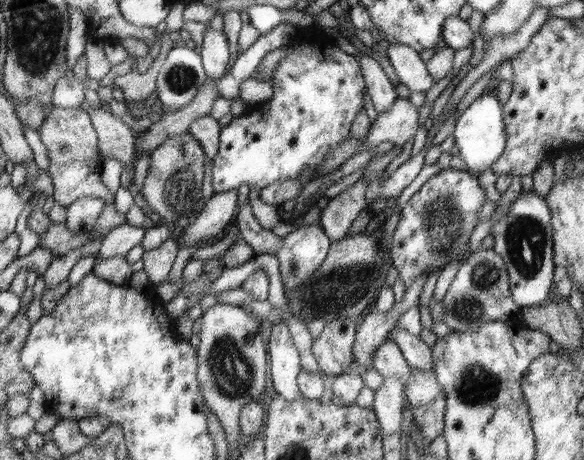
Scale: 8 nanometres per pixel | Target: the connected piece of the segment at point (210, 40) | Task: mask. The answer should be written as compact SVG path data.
M208 25L200 46L205 73L210 78L221 79L226 74L231 59L230 47L223 32L216 31Z

